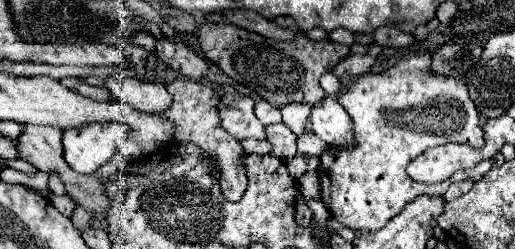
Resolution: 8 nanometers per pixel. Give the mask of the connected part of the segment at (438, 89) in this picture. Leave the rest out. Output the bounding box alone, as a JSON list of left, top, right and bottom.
[319,56,485,232]

